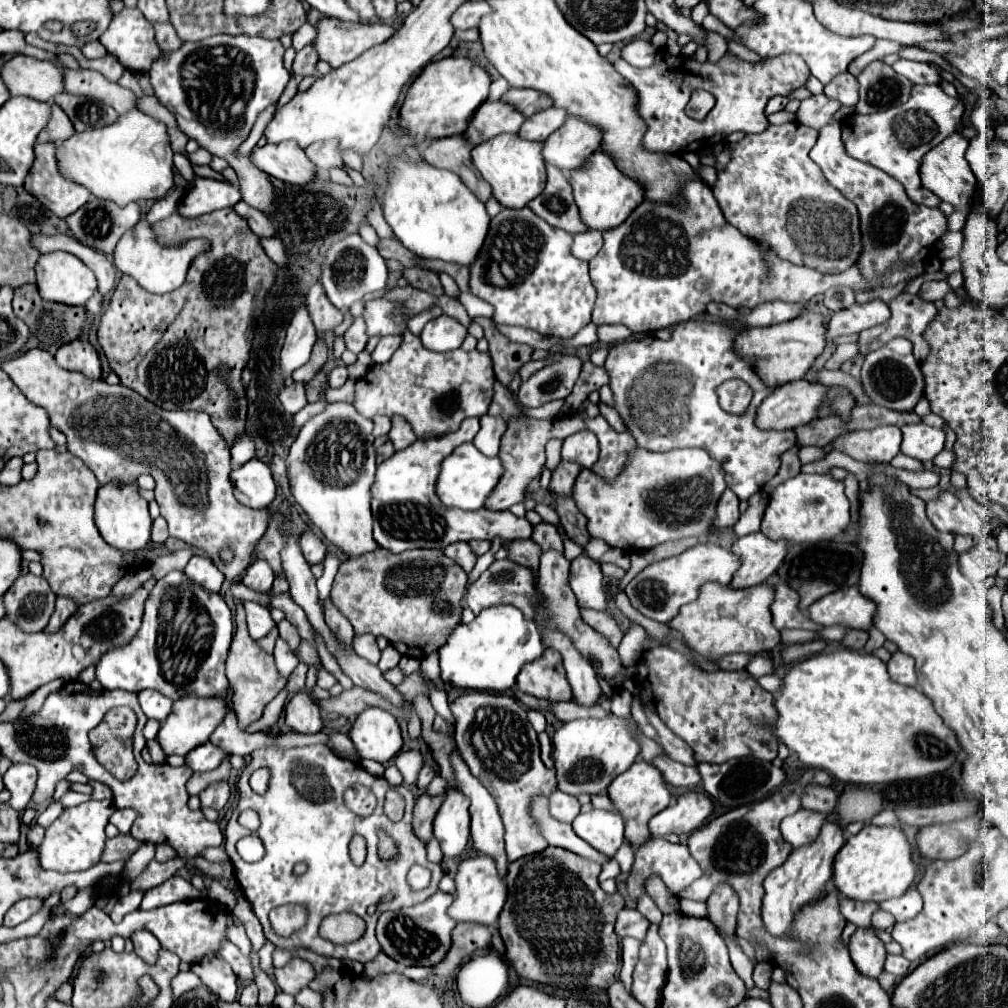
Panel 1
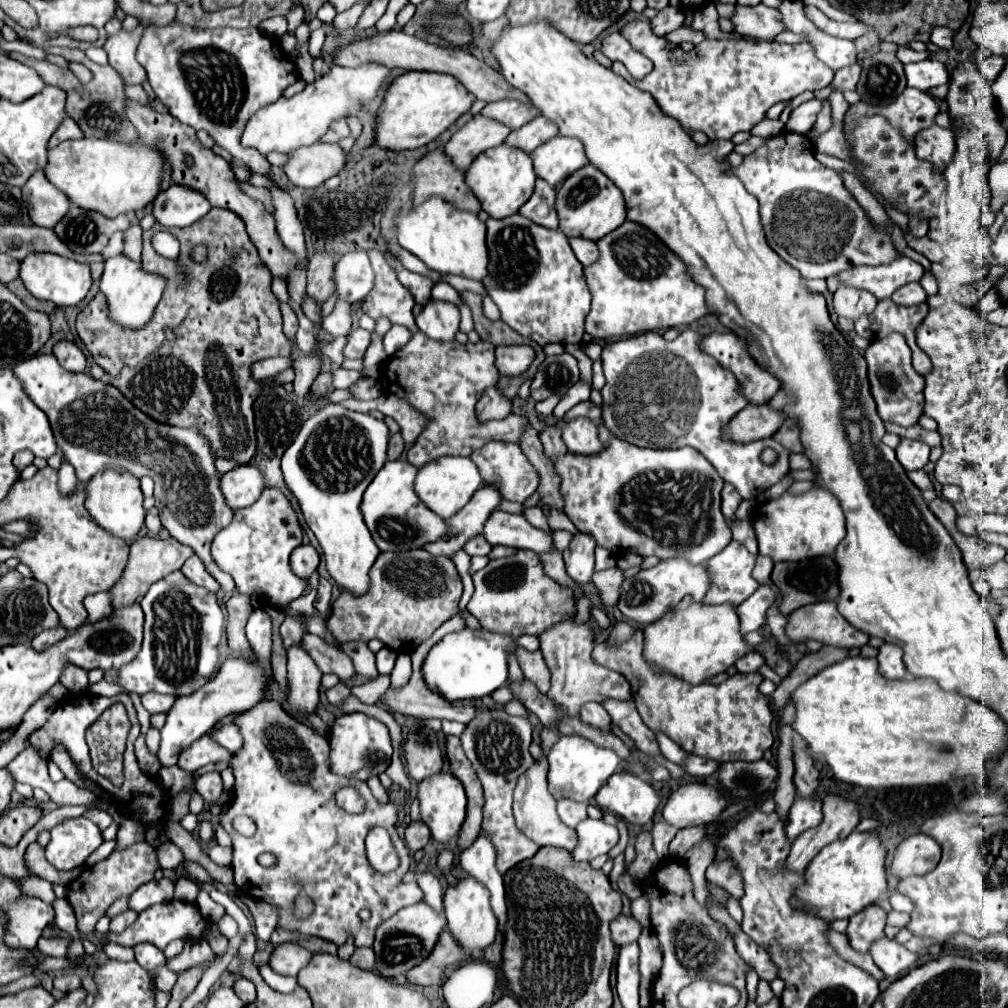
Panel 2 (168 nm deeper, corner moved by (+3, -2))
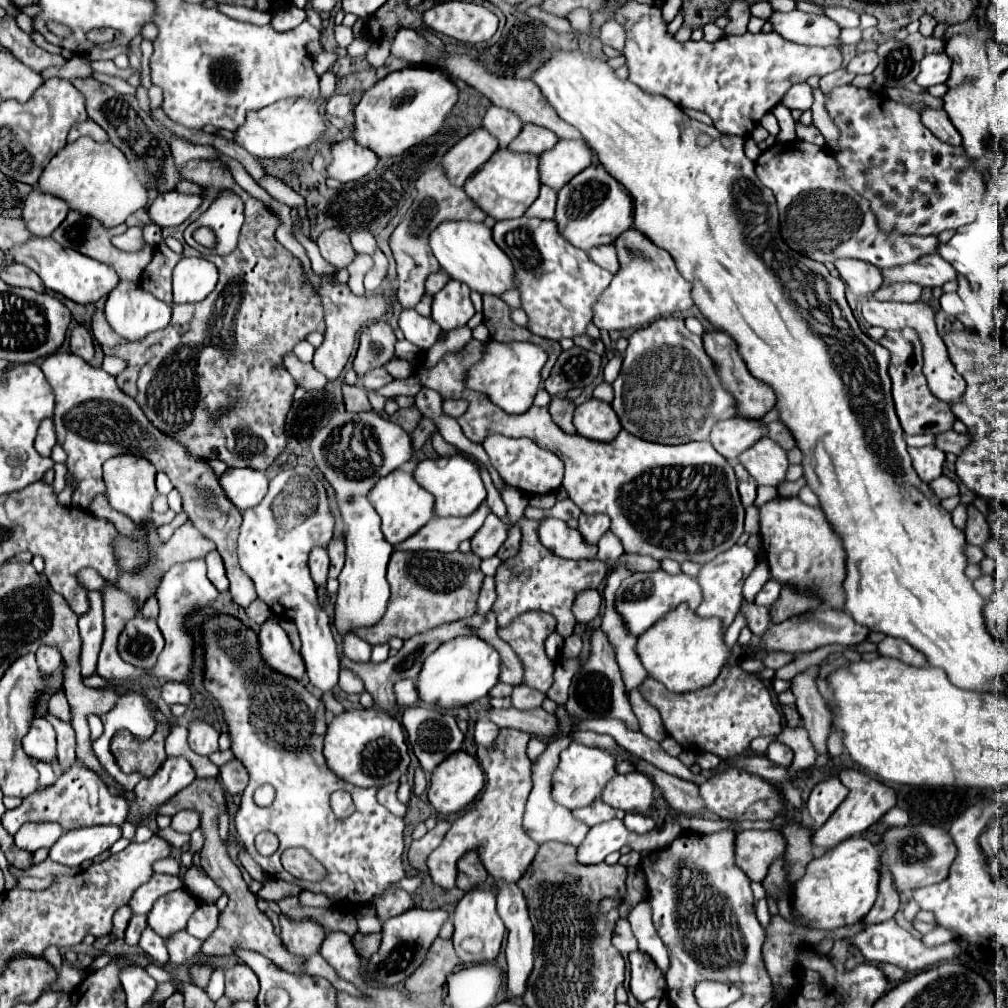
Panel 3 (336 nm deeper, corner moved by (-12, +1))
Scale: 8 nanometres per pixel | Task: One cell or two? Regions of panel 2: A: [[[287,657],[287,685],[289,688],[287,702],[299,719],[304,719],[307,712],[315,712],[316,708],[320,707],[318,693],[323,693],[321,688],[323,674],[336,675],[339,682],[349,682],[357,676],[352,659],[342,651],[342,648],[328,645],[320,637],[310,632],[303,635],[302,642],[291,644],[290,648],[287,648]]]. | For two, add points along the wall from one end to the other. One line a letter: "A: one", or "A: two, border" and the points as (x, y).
A: two, border (301, 642), (302, 648), (315, 662), (322, 674)

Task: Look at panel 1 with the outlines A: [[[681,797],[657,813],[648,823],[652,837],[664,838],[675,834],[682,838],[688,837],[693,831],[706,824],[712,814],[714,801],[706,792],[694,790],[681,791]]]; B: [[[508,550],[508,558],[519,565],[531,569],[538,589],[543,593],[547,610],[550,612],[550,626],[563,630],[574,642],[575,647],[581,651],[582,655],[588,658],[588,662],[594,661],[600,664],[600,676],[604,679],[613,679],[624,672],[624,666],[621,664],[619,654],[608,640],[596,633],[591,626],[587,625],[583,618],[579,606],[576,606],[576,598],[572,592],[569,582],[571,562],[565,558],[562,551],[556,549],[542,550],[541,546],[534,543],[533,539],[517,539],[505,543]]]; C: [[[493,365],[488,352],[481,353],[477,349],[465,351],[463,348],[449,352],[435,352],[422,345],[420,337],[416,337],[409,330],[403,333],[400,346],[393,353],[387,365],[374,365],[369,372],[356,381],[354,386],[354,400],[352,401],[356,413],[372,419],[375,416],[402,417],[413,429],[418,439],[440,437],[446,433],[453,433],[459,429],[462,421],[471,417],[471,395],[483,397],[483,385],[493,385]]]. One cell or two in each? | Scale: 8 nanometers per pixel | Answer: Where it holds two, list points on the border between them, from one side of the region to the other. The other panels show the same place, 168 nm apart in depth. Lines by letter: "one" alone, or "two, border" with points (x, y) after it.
A: one
B: two, border (542, 550), (539, 553), (538, 578), (536, 581)
C: one

